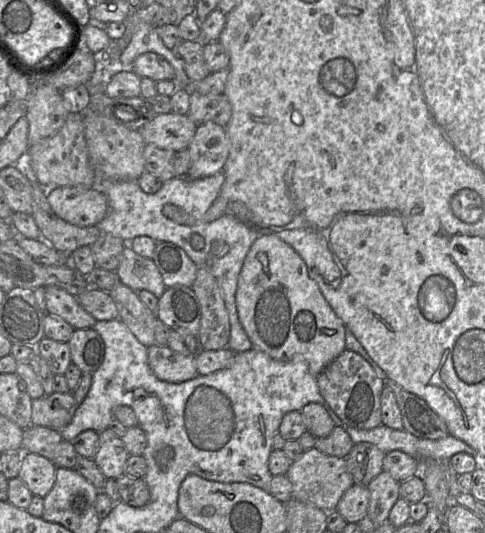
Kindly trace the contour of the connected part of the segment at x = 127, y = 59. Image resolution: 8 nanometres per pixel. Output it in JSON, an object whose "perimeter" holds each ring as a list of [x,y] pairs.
{"perimeter":[[[140,23],[132,35],[128,46],[120,55],[120,64],[122,67],[131,68],[134,60],[146,52],[154,52],[164,57],[174,69],[174,81],[178,87],[189,89],[189,78],[184,71],[179,59],[162,42],[156,32],[157,27],[147,23]]]}

